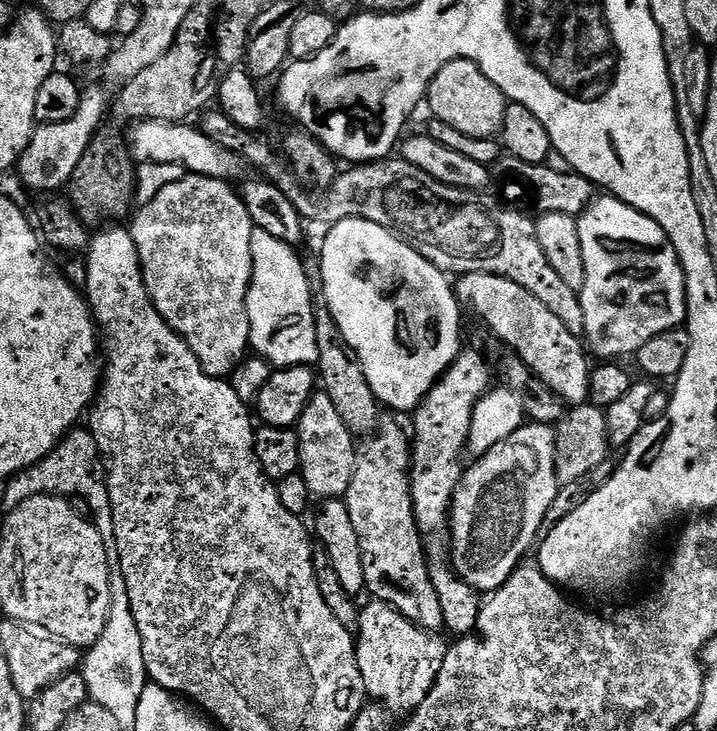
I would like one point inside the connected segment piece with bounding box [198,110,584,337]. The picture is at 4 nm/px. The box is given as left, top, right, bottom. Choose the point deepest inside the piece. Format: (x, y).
(460, 231)

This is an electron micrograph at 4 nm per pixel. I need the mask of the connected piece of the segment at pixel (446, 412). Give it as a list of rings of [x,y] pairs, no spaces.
[[[468,350],[461,351],[460,355],[457,356],[456,361],[444,371],[443,376],[440,380],[428,391],[424,401],[416,407],[414,415],[411,417],[412,428],[410,427],[411,435],[414,439],[411,441],[410,447],[412,449],[412,466],[410,469],[410,475],[412,478],[412,505],[414,506],[414,514],[416,515],[416,525],[420,531],[421,536],[424,537],[424,550],[428,558],[428,569],[430,570],[430,578],[434,582],[434,590],[438,590],[438,602],[442,606],[442,618],[444,619],[444,628],[447,631],[453,632],[453,637],[459,638],[461,636],[471,636],[475,633],[476,627],[478,626],[478,618],[480,617],[480,605],[482,603],[481,593],[476,592],[471,588],[470,585],[461,576],[456,573],[449,564],[450,556],[450,509],[452,507],[452,496],[456,492],[456,488],[460,485],[461,478],[464,477],[466,468],[465,465],[460,465],[460,459],[463,458],[464,452],[468,448],[468,435],[470,434],[470,426],[472,425],[472,415],[476,409],[476,404],[479,400],[486,395],[489,390],[493,387],[494,381],[492,381],[492,372],[488,369],[488,364],[484,361],[484,356],[480,352],[468,352]]]

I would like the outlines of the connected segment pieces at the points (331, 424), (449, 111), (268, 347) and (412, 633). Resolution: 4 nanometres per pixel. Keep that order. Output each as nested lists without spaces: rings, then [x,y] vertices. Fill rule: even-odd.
[[[323,390],[313,392],[310,402],[300,415],[295,429],[296,442],[300,445],[299,475],[306,482],[309,497],[317,501],[338,500],[348,494],[350,478],[354,478],[357,441],[342,422],[334,402]]]
[[[455,60],[442,66],[442,70],[435,72],[428,83],[426,108],[428,104],[431,115],[470,138],[493,139],[500,131],[508,103],[502,90],[498,90],[498,86],[482,74],[479,66],[469,60]]]
[[[262,226],[253,227],[250,250],[252,281],[246,294],[246,314],[250,318],[248,342],[251,351],[276,370],[299,364],[315,365],[320,359],[320,351],[318,338],[314,338],[314,284],[308,278],[305,261],[296,257],[293,245],[274,238],[274,234]]]
[[[380,600],[363,605],[360,608],[360,626],[355,642],[356,661],[365,693],[389,713],[415,712],[426,694],[430,694],[449,650],[449,645],[443,644],[440,638],[439,635],[419,628],[413,620],[398,614],[398,610]]]

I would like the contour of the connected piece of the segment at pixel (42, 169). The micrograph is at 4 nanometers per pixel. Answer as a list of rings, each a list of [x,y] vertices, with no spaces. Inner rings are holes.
[[[85,87],[80,93],[78,110],[66,122],[44,122],[33,131],[26,150],[20,155],[18,173],[23,182],[33,192],[50,194],[63,189],[69,180],[72,179],[78,162],[82,162],[82,154],[90,146],[92,139],[98,134],[96,128],[104,111],[110,108],[110,96],[107,96],[100,88]],[[44,124],[44,125],[42,125]],[[41,127],[41,128],[40,128]]]

